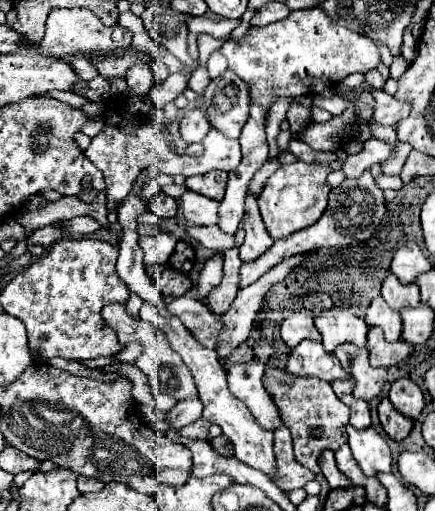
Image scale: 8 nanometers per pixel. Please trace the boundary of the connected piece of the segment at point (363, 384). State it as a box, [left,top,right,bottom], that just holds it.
[333,344,387,400]

